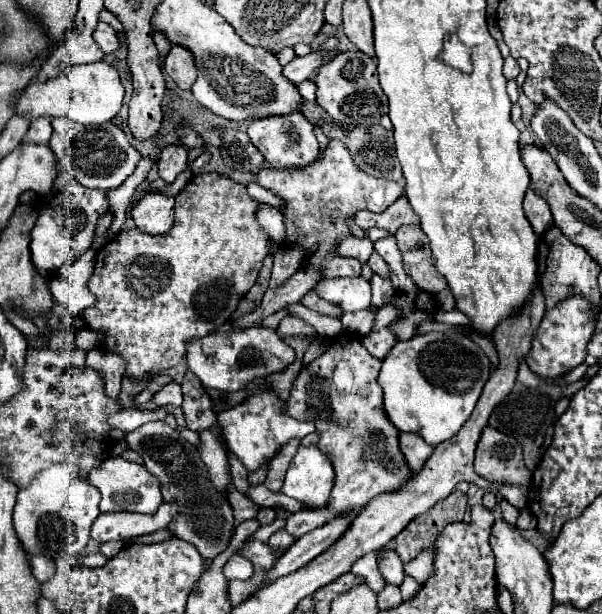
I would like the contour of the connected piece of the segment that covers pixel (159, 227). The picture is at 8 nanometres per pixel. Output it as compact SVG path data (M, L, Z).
M148 194L130 210L130 216L142 232L168 232L174 224L174 198L164 194Z

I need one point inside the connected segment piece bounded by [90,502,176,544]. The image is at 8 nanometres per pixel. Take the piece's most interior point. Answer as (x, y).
(106, 527)

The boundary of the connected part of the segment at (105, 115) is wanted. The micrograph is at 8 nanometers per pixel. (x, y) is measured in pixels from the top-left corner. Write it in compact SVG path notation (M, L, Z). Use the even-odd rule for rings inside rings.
M102 60L96 64L70 66L58 78L52 78L44 84L30 84L16 100L14 112L26 114L30 120L38 116L68 116L80 124L104 124L118 114L122 98L124 86L120 84L118 72Z

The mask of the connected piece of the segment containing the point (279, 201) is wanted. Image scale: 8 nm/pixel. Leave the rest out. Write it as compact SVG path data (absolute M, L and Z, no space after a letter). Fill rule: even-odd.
M250 182L250 184L248 184L248 194L250 194L254 200L258 200L258 202L262 202L262 204L268 204L268 206L274 206L274 208L278 208L278 210L286 206L284 198L280 198L280 196L274 194L272 190L262 188L262 186L256 184L256 182Z

